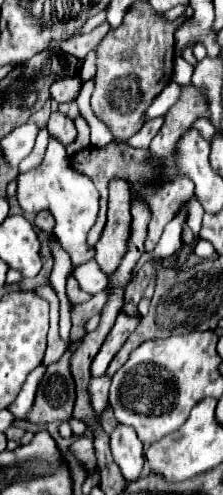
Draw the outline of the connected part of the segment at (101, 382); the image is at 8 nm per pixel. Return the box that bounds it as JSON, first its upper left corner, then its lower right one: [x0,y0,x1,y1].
[89,374,111,414]

